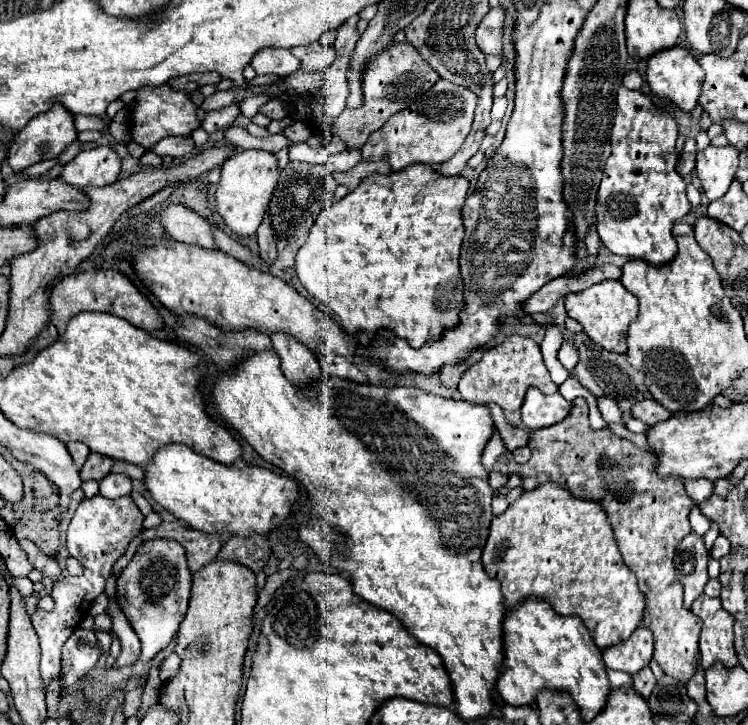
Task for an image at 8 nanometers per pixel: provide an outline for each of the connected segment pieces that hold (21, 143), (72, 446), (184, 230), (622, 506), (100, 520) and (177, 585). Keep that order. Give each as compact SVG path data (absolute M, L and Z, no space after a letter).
M54 105L52 109L44 111L42 115L36 115L30 119L30 123L14 137L8 149L8 165L14 171L24 171L32 167L38 161L54 159L62 153L62 149L76 139L76 129L74 129L74 115L66 111L62 105Z
M66 443L66 447L68 447L68 451L70 451L70 455L72 455L74 463L76 463L76 467L80 469L84 465L84 461L88 459L90 449L84 447L84 443Z
M180 203L164 205L160 211L160 223L164 231L176 241L216 249L210 223Z
M584 399L572 401L568 419L564 419L552 427L532 431L530 449L532 449L532 457L528 463L518 465L518 463L512 463L510 455L504 455L494 465L494 469L508 473L508 475L520 473L524 477L524 483L522 483L524 489L534 489L548 481L560 483L576 497L592 499L608 511L620 553L624 555L624 563L628 565L630 571L634 571L634 575L638 577L638 587L646 595L646 609L644 609L642 623L654 633L654 659L664 669L666 675L672 675L674 679L680 679L680 681L688 681L698 663L698 633L702 627L700 627L700 617L694 615L690 609L684 609L684 605L682 605L682 587L676 579L674 561L672 561L676 545L690 531L688 513L694 505L694 501L688 497L688 493L684 489L682 479L676 479L676 475L672 475L668 479L660 479L660 475L656 475L656 455L636 447L628 439L614 435L610 429L600 429L600 431L592 429L588 425L588 405Z
M100 495L92 499L84 499L66 531L66 547L74 559L78 559L84 567L84 573L80 577L64 577L54 581L50 589L50 597L54 599L52 611L38 609L30 619L36 629L36 635L40 639L42 649L42 661L40 661L40 675L42 685L48 689L52 681L60 677L60 647L66 643L66 639L72 635L72 631L78 627L78 623L86 617L90 603L104 591L104 583L112 573L114 563L124 553L126 545L138 535L142 529L142 513L138 511L132 497L122 497L116 501L102 499Z
M150 539L140 545L128 567L118 577L116 603L124 611L142 643L142 661L150 661L178 633L188 609L192 575L186 565L186 551L172 539Z

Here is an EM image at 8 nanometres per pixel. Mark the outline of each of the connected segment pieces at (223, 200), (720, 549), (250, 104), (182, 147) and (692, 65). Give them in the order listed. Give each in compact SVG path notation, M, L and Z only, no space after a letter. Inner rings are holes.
M238 151L222 165L222 179L216 191L216 213L222 217L224 225L238 237L250 237L262 223L262 215L268 209L272 191L278 183L276 155L266 151Z
M720 535L720 537L714 541L710 555L712 555L714 559L722 559L724 555L728 555L728 551L730 551L730 543L728 543L728 539L726 539L724 535Z
M252 95L252 97L246 97L246 99L242 101L242 105L240 105L242 115L246 115L246 117L252 119L252 117L258 113L258 109L260 109L266 101L270 101L268 95Z
M190 137L184 139L162 139L160 143L156 143L156 147L152 147L154 153L158 155L170 155L170 157L184 157L194 149L194 141Z
M670 47L668 51L658 51L656 55L652 55L652 59L648 59L646 79L650 83L650 89L658 97L670 99L674 105L678 105L684 111L692 111L694 105L698 103L700 87L704 83L704 69L698 65L696 57L688 49L684 49L684 47Z

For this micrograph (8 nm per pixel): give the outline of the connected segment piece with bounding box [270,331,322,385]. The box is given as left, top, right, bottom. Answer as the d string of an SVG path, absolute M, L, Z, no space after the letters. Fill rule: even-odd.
M272 333L270 335L272 345L276 347L276 353L280 355L282 361L282 371L284 375L296 383L296 385L306 385L312 379L320 377L320 361L316 355L298 339L294 339L288 333Z

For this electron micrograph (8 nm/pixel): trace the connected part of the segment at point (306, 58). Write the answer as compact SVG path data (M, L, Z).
M314 41L306 47L294 47L296 57L302 61L302 69L308 71L326 71L334 63L334 47L326 47L320 41Z

